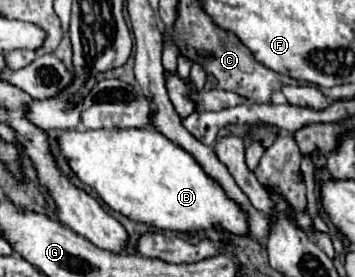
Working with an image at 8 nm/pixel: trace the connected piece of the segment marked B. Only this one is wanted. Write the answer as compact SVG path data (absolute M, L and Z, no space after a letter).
M126 129L126 131L64 131L58 137L58 147L62 155L68 159L72 171L80 177L82 183L92 187L100 199L110 205L114 211L126 215L128 219L146 223L154 229L176 231L176 233L192 233L206 231L218 227L232 235L248 235L248 213L240 209L236 201L232 201L222 185L208 177L202 165L182 147L172 143L168 137L158 133L156 129Z

